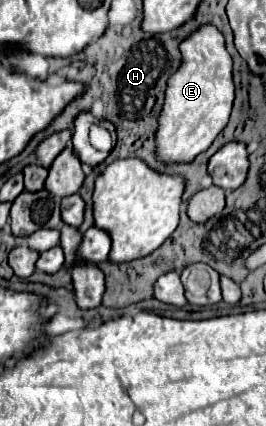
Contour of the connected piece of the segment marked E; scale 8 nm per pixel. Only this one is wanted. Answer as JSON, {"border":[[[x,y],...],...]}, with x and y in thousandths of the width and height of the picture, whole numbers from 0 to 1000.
{"border":[[[756,61],[680,99],[688,155],[635,183],[620,244],[598,272],[590,362],[613,380],[718,380],[778,352],[846,300],[876,249],[876,146],[846,117],[846,94],[808,61]]]}

